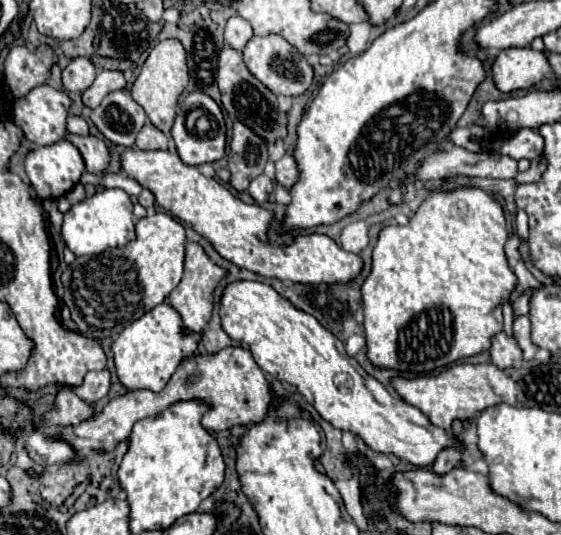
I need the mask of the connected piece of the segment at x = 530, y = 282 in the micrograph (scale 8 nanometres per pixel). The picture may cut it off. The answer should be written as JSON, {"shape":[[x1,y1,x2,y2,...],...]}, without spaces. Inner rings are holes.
{"shape":[[518,260,518,264,514,266,514,274,518,276,518,286,516,286,516,290,510,294,510,304,514,304,514,300,516,298,520,298,520,294,524,294,526,290,530,290,530,288,536,288,540,282,534,278,534,274,526,268,526,264,522,262,522,260]]}

